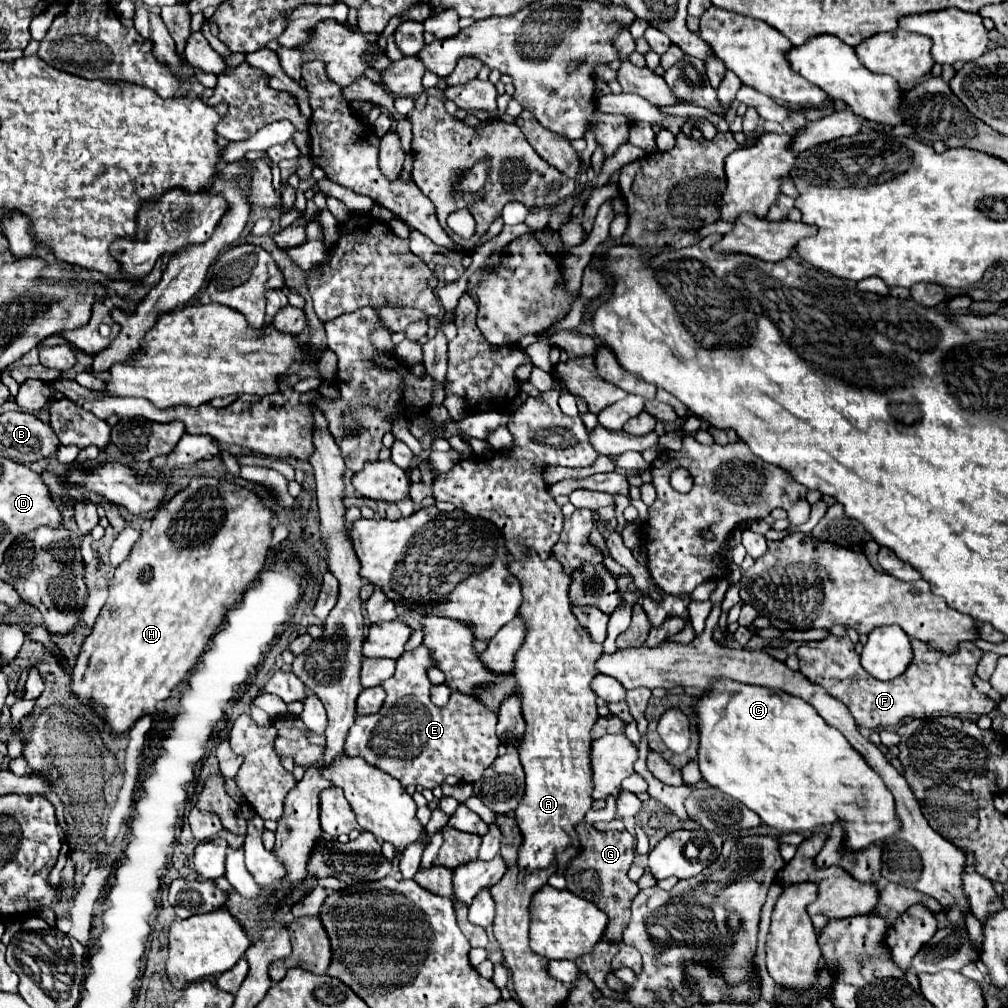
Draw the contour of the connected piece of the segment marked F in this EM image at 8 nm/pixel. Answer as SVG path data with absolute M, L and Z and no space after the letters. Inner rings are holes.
M828 635L822 641L808 641L798 647L798 661L800 671L820 685L826 693L840 699L856 719L856 725L866 729L884 729L896 727L906 719L916 717L934 717L934 715L990 715L996 709L996 701L978 689L972 683L976 675L978 661L982 659L984 651L978 649L974 643L964 641L960 651L954 655L942 653L934 647L928 647L922 641L912 641L914 659L908 665L906 673L892 681L878 681L870 677L864 667L860 665L860 655L854 651L854 643L850 637L836 637Z

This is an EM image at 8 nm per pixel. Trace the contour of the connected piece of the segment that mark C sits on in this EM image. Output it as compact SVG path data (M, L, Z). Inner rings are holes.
M720 679L710 693L700 699L696 713L700 729L698 765L704 781L756 811L766 825L778 829L780 833L802 833L840 823L846 835L842 843L846 851L866 849L868 845L882 843L902 831L894 797L880 775L846 741L846 737L838 729L826 725L816 709L812 709L806 701L784 691Z

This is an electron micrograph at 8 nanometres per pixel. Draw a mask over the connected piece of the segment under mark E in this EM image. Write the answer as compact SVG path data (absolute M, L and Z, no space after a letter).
M418 645L412 651L406 651L396 661L396 673L384 681L386 701L376 715L356 717L356 723L350 727L346 737L346 755L362 757L370 765L390 773L400 781L402 787L422 785L424 789L438 787L448 775L456 775L464 783L474 783L482 777L484 769L494 763L498 757L500 739L496 735L496 713L488 711L476 697L453 692L449 702L444 707L436 707L430 701L430 679L428 669L434 667L434 657L426 645Z

